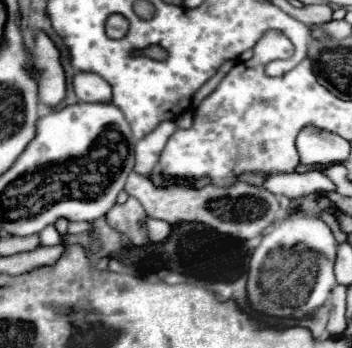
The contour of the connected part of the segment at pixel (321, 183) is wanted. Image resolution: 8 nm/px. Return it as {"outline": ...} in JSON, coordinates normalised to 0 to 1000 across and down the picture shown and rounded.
{"outline":[[[872,491],[872,497],[787,497],[764,503],[747,526],[759,549],[776,560],[810,560],[810,566],[861,566],[884,555],[940,555],[952,549],[952,526],[929,514],[912,491]]]}

